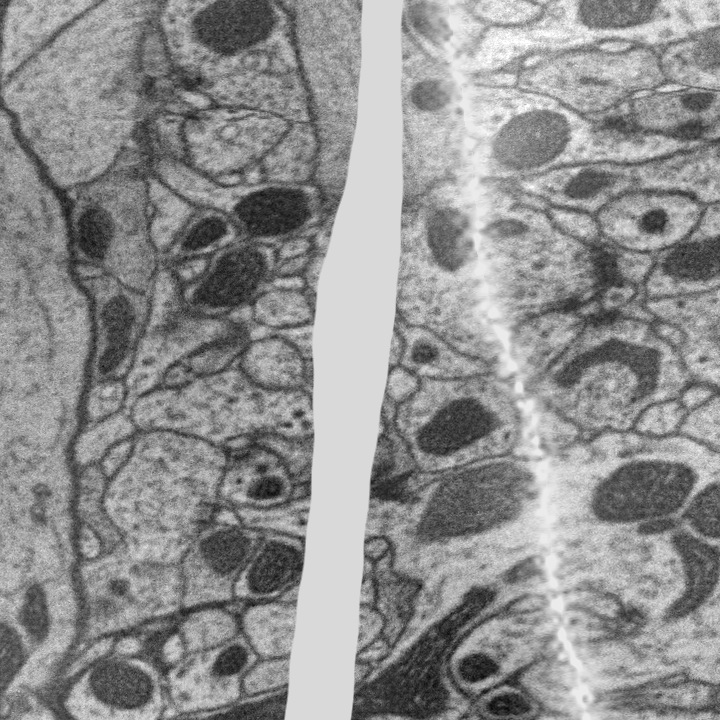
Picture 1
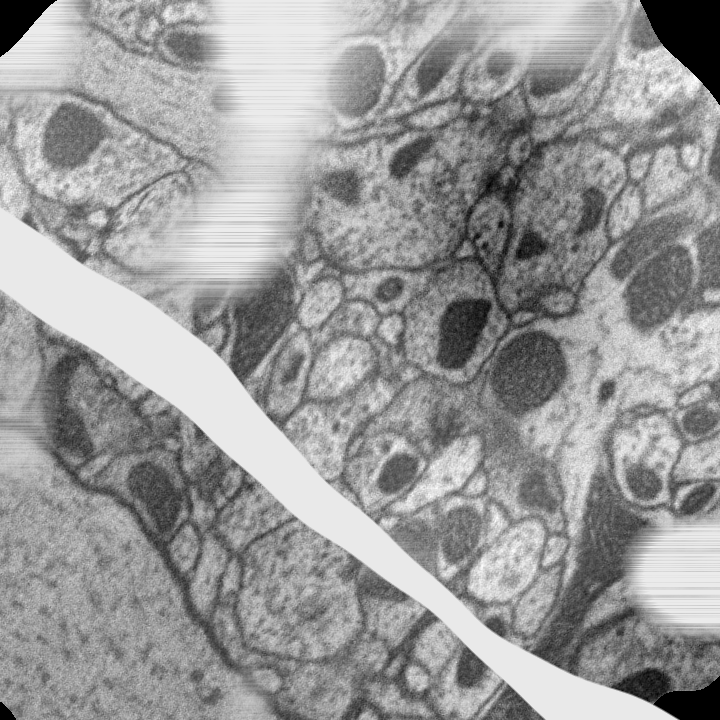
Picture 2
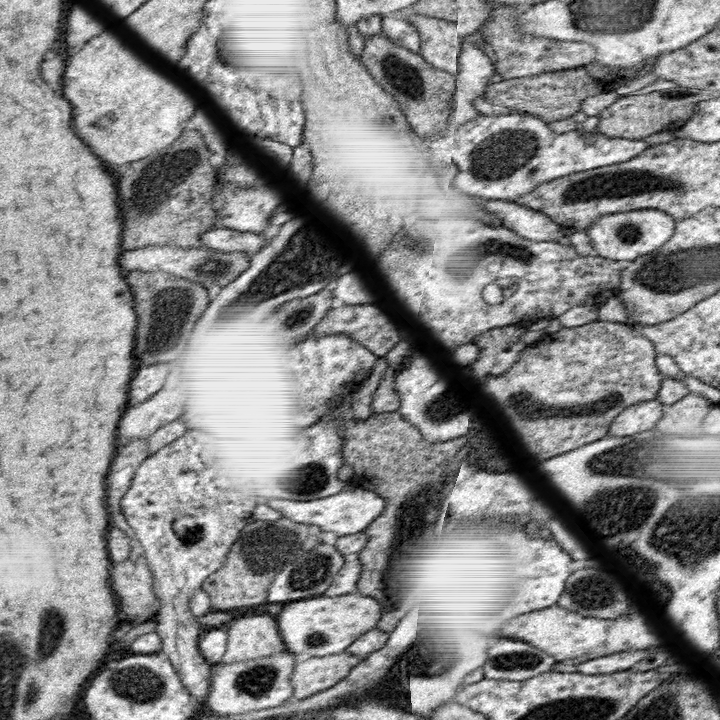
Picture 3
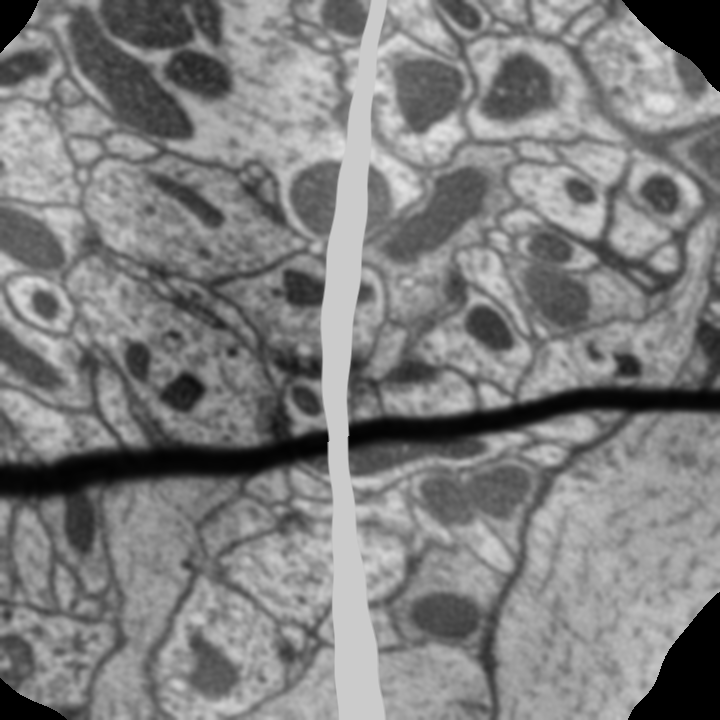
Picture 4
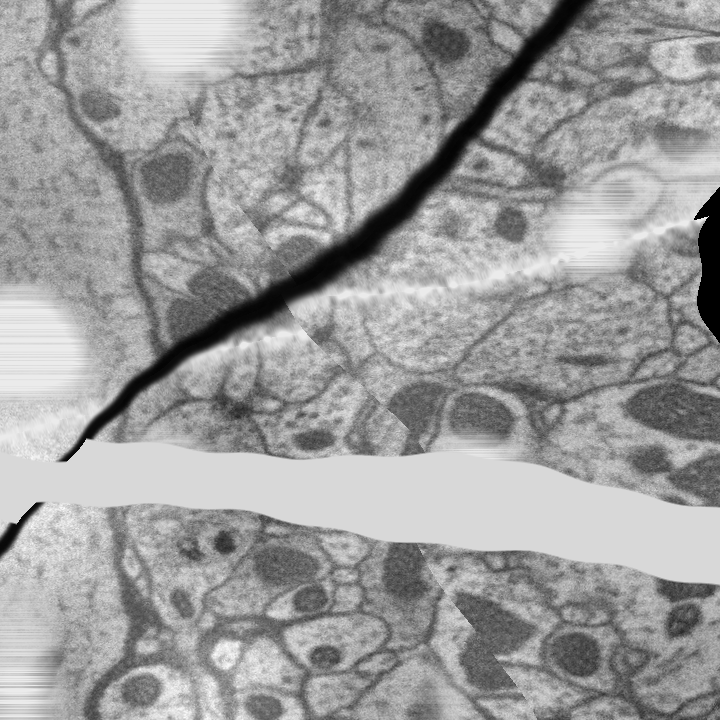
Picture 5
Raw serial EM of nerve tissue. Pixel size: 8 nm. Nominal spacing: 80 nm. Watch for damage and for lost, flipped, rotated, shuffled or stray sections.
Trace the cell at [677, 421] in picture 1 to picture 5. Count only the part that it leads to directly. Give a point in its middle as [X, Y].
[664, 364]

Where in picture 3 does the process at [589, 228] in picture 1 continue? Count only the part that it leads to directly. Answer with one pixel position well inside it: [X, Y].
[533, 225]

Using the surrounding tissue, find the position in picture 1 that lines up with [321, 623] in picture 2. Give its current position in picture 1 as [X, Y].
[160, 539]

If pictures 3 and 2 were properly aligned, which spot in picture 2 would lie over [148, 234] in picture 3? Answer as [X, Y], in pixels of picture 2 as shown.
[86, 441]

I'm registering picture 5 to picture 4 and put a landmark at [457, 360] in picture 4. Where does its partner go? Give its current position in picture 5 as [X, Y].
[313, 402]

